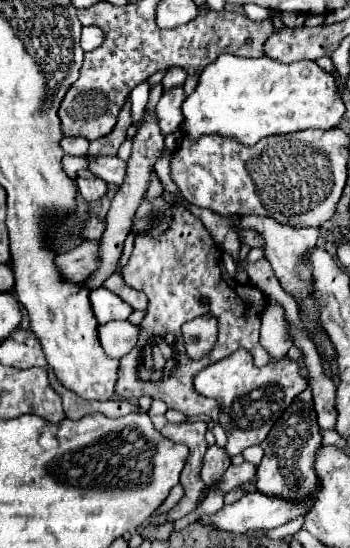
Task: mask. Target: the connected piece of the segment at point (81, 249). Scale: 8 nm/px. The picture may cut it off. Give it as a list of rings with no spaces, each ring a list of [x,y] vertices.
[[[86,240],[78,248],[58,254],[56,266],[60,268],[62,276],[72,282],[86,280],[86,276],[90,276],[90,272],[98,268],[98,242]]]

